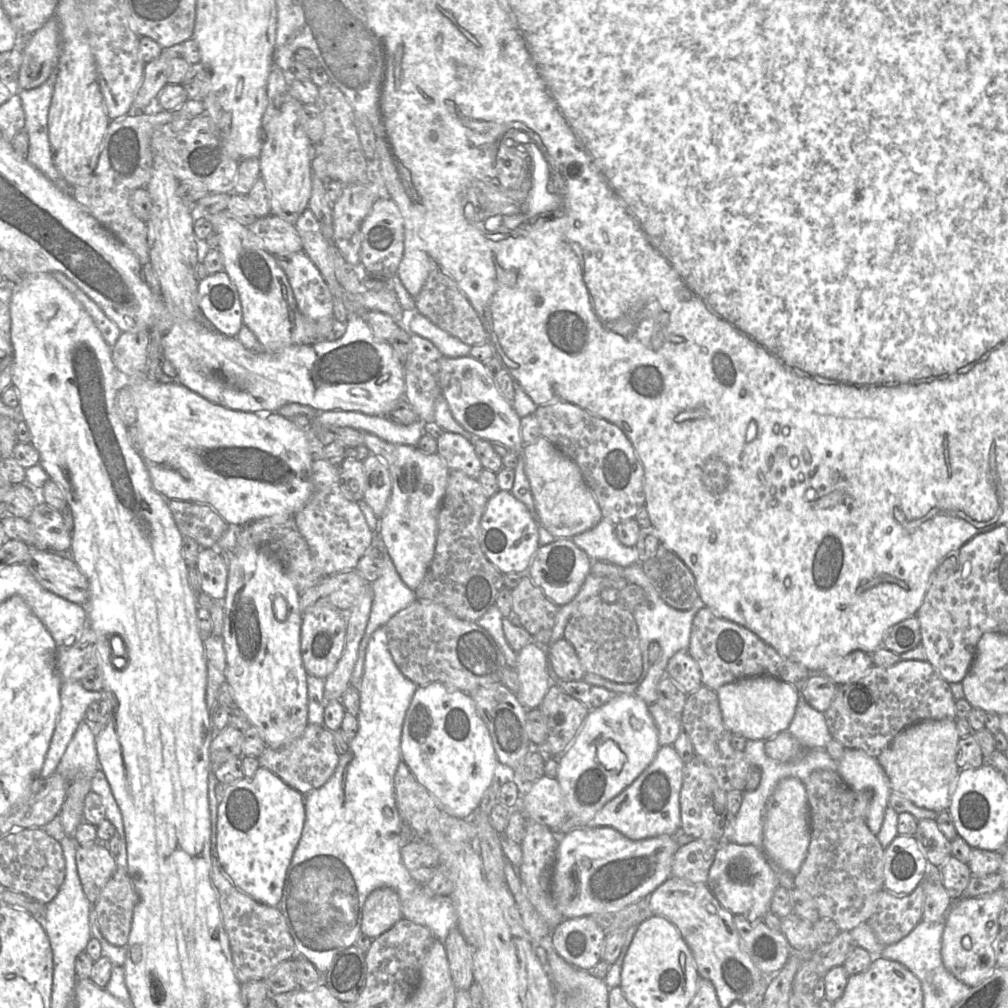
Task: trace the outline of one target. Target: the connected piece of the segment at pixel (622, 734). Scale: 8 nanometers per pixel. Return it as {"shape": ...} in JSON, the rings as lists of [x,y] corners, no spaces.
{"shape":[[[620,693],[589,712],[584,724],[558,758],[556,779],[568,815],[591,820],[607,802],[619,795],[652,763],[660,745],[649,705],[633,693]]]}

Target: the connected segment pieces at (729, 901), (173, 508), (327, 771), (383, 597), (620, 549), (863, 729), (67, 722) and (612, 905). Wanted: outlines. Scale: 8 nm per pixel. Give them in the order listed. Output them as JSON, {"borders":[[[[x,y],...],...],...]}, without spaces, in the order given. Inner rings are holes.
{"borders":[[[[729,842],[717,847],[706,884],[723,908],[733,915],[740,914],[755,921],[770,913],[771,900],[779,881],[776,868],[762,848]]],[[[169,499],[168,506],[181,536],[194,539],[201,548],[215,548],[228,523],[207,505]]],[[[308,723],[299,737],[278,749],[267,748],[257,757],[259,767],[277,775],[283,782],[303,795],[323,786],[333,775],[340,755],[334,745],[333,732],[324,725]]],[[[374,534],[371,546],[377,547],[383,555],[382,571],[380,576],[371,583],[373,602],[364,635],[360,641],[358,658],[351,676],[351,687],[360,690],[367,644],[372,634],[399,611],[410,606],[417,597],[401,579],[386,550],[383,540]]],[[[602,518],[592,529],[572,537],[572,541],[584,550],[592,561],[610,562],[623,568],[640,561],[636,547],[621,544],[615,534],[615,524],[605,518]]],[[[901,660],[889,667],[874,665],[859,680],[838,684],[830,707],[823,714],[834,740],[875,758],[900,732],[917,722],[957,719],[950,684],[927,660]]],[[[80,681],[62,682],[60,688],[61,708],[39,777],[47,778],[56,772],[78,725],[85,719],[88,706],[103,697],[102,691],[87,690]]],[[[612,827],[573,828],[559,836],[557,858],[550,885],[555,906],[567,919],[618,910],[640,899],[648,898],[671,876],[671,863],[678,848],[675,836],[670,835],[632,840]],[[583,859],[589,860],[589,867],[582,864]]]]}

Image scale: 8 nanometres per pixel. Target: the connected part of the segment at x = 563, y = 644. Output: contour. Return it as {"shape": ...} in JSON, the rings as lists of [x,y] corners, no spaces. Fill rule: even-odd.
{"shape":[[[562,638],[547,646],[549,668],[559,680],[580,681],[586,673],[574,647]]]}

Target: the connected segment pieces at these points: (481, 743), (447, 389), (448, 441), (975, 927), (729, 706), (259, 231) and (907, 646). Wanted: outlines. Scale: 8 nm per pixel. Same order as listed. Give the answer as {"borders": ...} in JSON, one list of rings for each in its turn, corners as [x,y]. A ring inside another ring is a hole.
{"borders":[[[[442,683],[417,687],[404,717],[400,750],[401,760],[439,807],[461,819],[479,806],[498,766],[489,731],[469,693]]],[[[444,356],[440,361],[438,383],[453,418],[465,430],[478,438],[522,452],[524,443],[520,432],[521,418],[513,405],[501,396],[495,385],[494,375],[484,363],[470,356]]],[[[444,432],[437,440],[437,452],[451,471],[461,471],[477,479],[483,470],[474,445],[462,435]]],[[[1003,888],[979,897],[953,900],[945,916],[942,935],[942,959],[946,969],[969,987],[988,977],[997,966],[995,941],[1000,931],[999,914]]],[[[772,676],[742,678],[721,686],[717,696],[725,726],[732,734],[747,740],[768,740],[788,729],[799,698],[799,691],[788,682]]],[[[270,214],[247,227],[260,238],[263,248],[274,256],[287,256],[303,251],[302,241],[295,228],[279,216]]],[[[917,615],[892,625],[882,638],[882,646],[898,655],[914,649],[919,644],[921,631]]]]}

